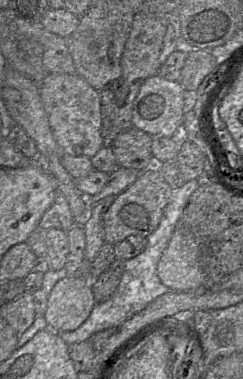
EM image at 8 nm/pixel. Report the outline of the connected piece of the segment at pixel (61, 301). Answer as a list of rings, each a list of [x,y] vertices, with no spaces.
[[[70,275],[54,285],[44,313],[51,330],[74,331],[86,321],[96,304],[91,281],[90,276]]]

